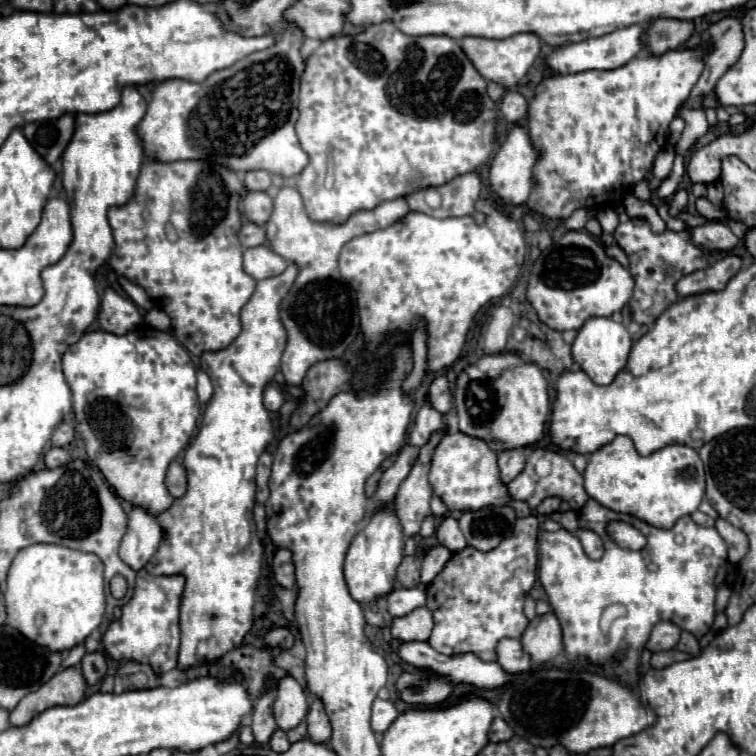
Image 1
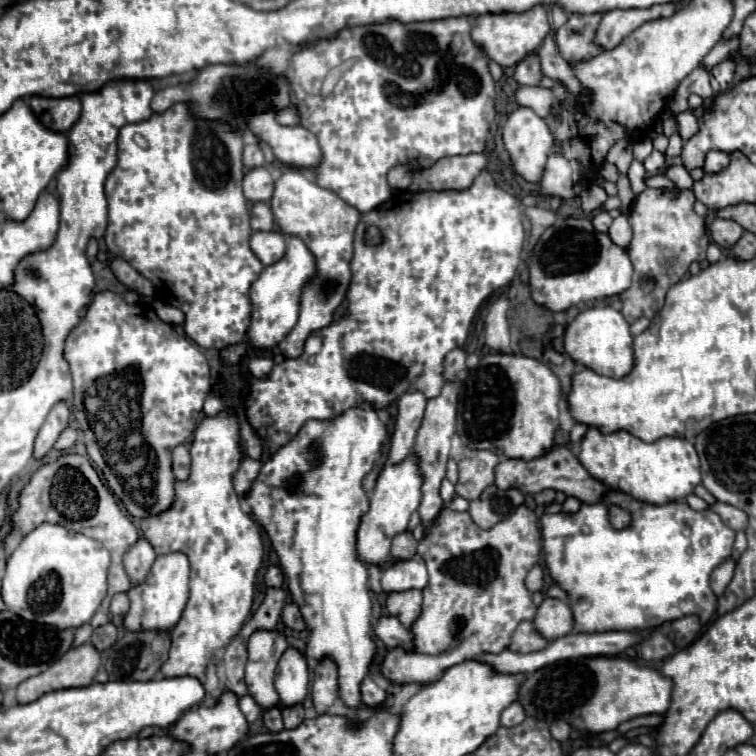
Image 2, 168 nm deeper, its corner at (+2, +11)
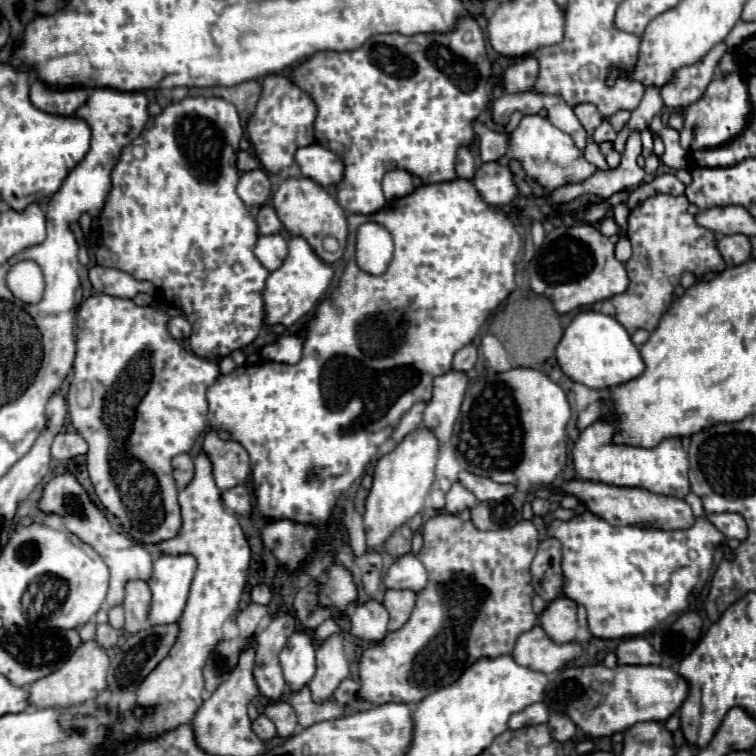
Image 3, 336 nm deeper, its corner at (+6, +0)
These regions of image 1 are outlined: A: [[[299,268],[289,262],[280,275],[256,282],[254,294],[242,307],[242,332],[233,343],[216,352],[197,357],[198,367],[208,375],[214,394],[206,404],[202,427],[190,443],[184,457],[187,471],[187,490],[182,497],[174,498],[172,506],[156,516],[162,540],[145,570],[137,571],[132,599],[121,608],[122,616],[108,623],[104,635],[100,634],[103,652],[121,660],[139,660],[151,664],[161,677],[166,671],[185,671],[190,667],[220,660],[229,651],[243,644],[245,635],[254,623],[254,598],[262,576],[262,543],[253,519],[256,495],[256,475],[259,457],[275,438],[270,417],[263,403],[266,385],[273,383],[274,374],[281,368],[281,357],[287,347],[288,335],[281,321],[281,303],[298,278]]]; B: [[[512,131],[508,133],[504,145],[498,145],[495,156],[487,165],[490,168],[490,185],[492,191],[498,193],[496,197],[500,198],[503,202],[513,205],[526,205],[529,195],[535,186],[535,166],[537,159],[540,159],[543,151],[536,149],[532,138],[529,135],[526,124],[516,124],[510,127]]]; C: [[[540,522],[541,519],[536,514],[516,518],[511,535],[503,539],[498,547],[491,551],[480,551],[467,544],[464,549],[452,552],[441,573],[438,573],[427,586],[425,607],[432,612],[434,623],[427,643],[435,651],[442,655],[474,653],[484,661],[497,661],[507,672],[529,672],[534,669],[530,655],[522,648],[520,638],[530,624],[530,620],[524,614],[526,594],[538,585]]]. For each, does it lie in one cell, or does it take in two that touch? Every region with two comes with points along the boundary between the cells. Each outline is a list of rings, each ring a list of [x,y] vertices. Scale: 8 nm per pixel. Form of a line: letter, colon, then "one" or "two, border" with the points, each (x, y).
A: two, border (145, 570), (152, 574), (179, 573), (184, 578), (179, 606), (180, 635), (176, 670)
B: one
C: two, border (519, 638), (502, 638), (495, 647), (497, 660)

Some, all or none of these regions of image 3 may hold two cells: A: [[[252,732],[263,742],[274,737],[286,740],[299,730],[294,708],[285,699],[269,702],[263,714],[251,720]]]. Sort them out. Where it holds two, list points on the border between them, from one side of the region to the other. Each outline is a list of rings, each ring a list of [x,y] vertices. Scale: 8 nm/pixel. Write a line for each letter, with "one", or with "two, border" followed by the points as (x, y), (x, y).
A: two, border (263, 714), (273, 722), (277, 736)

